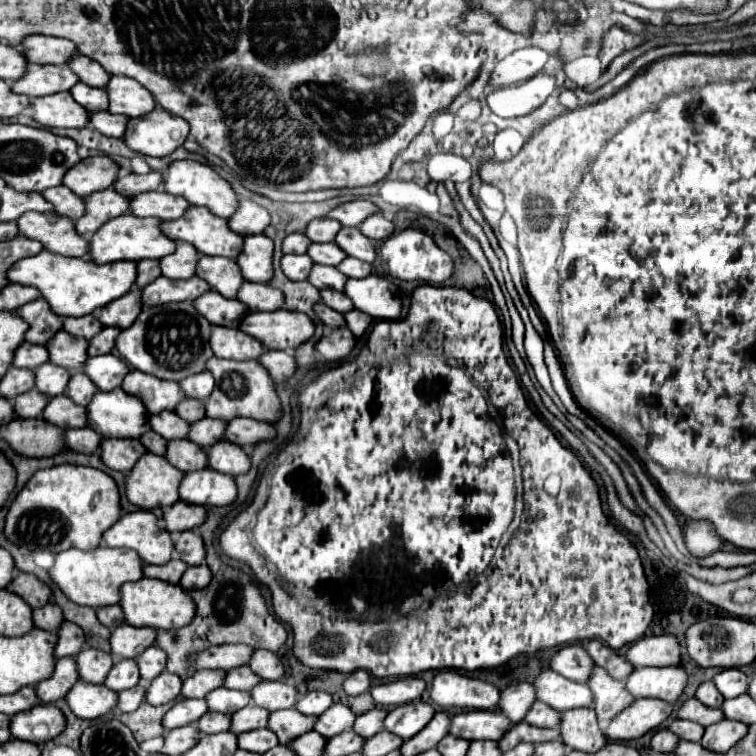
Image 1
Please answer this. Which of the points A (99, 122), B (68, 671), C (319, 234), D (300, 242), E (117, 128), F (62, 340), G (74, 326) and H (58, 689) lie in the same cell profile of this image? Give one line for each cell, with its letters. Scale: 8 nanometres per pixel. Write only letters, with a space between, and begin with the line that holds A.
A E
B H
C
D
F
G

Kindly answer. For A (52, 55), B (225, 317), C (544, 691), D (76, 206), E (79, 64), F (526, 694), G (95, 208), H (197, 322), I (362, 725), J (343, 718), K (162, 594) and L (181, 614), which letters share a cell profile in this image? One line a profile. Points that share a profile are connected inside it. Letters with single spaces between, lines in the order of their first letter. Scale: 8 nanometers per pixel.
A
B
C
D
E
F
G
H
I
J
K L

